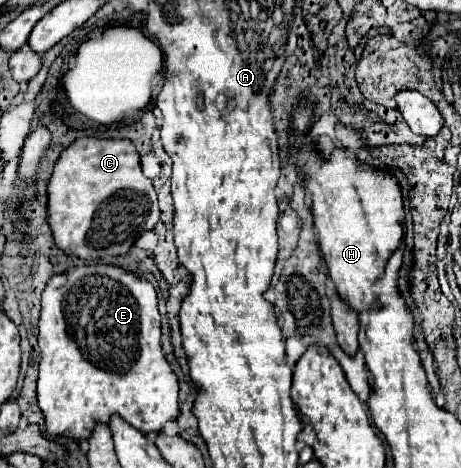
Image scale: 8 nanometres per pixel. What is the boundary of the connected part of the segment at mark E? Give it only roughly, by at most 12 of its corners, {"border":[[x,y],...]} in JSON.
{"border":[[71,266],[41,298],[49,434],[159,432],[179,384],[149,280]]}

